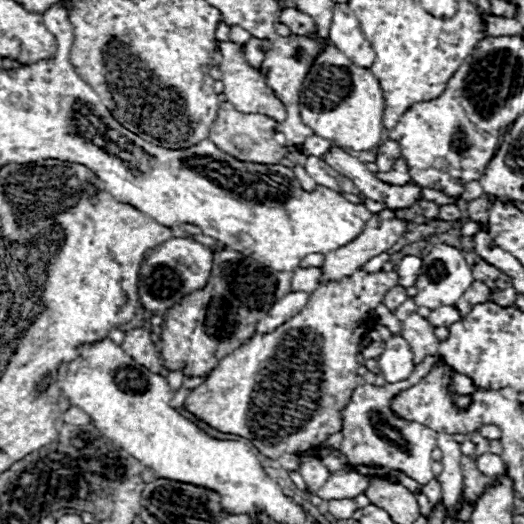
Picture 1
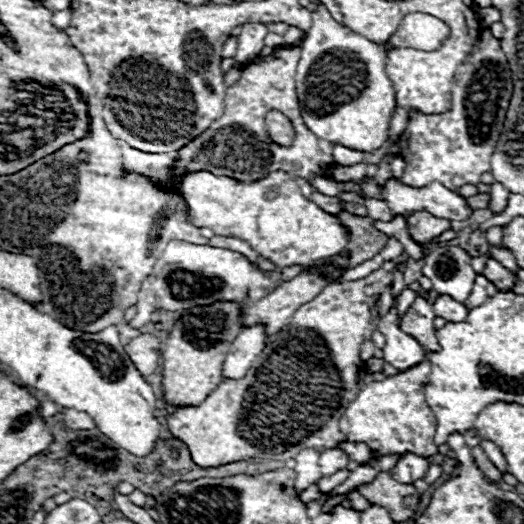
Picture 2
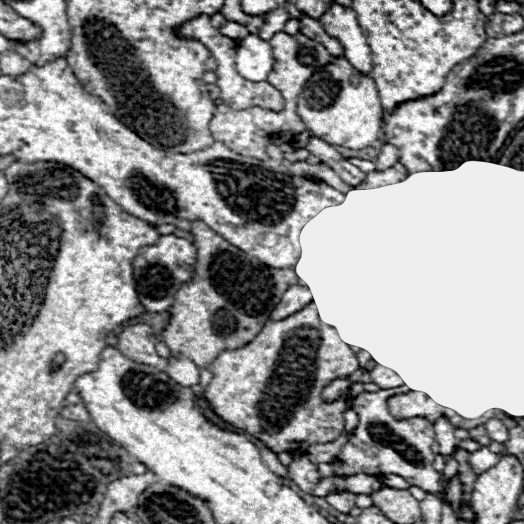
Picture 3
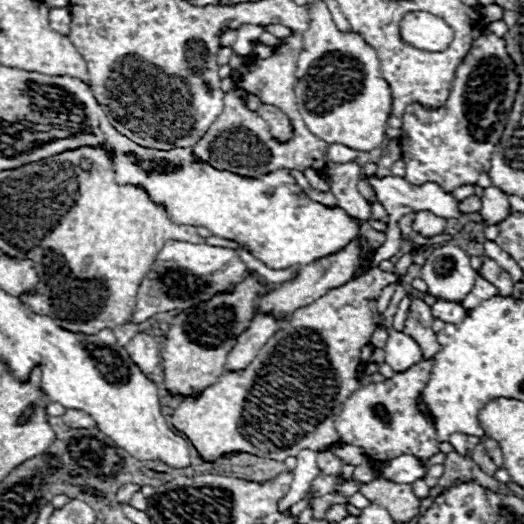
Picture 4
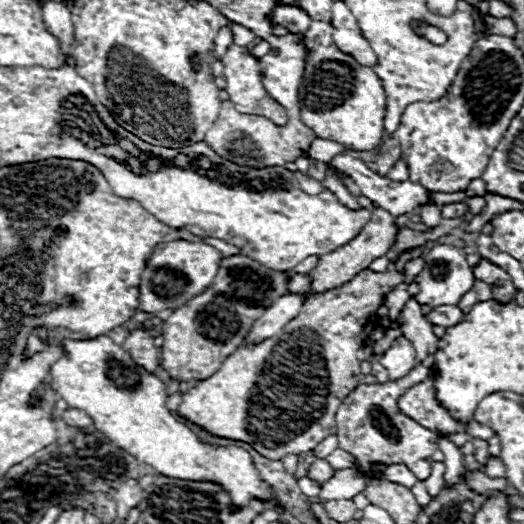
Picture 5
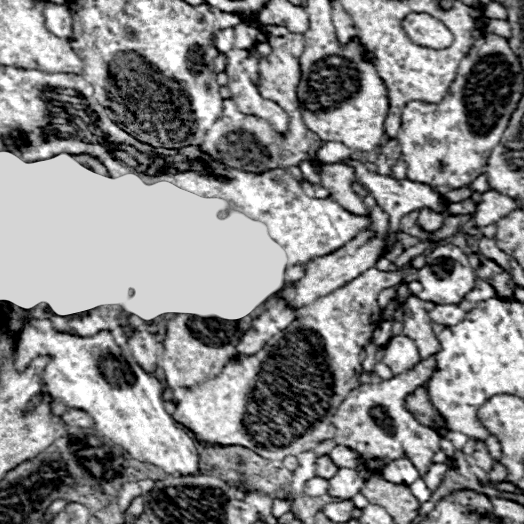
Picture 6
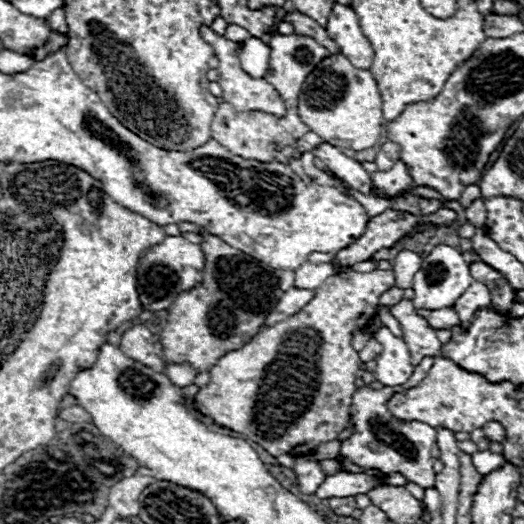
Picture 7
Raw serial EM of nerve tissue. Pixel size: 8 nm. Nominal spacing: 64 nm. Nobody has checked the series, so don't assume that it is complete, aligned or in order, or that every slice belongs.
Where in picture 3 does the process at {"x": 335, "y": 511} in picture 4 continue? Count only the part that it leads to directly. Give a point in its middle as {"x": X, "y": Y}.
{"x": 345, "y": 502}

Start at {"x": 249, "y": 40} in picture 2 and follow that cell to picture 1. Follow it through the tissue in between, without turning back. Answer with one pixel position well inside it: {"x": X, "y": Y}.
{"x": 238, "y": 35}

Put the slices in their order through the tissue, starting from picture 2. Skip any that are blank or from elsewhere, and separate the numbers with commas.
2, 4, 6, 5, 1, 7, 3

